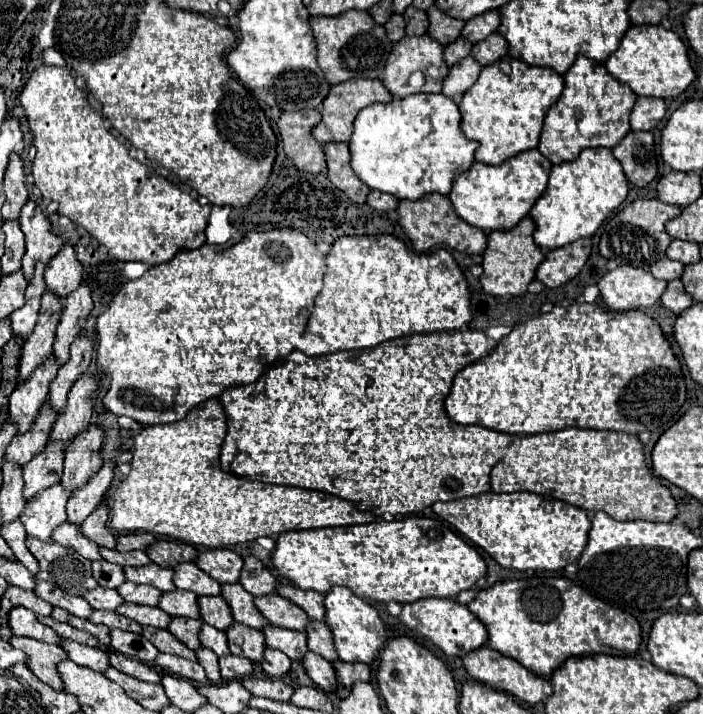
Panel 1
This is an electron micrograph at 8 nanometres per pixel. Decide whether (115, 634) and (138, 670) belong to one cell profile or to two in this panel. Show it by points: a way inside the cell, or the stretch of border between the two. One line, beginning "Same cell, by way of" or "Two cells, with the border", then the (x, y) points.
Two cells, with the border (108, 648), (115, 650), (116, 652), (123, 654), (124, 656), (128, 656), (128, 658), (133, 658), (134, 660), (139, 660), (143, 663), (153, 664)

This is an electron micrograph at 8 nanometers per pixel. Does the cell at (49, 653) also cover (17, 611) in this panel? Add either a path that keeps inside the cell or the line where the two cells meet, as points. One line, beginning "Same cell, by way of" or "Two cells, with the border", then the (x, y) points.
Two cells, with the border (13, 635), (27, 636), (28, 638), (33, 638), (34, 640), (41, 640), (42, 642), (47, 642), (50, 644), (59, 644)

